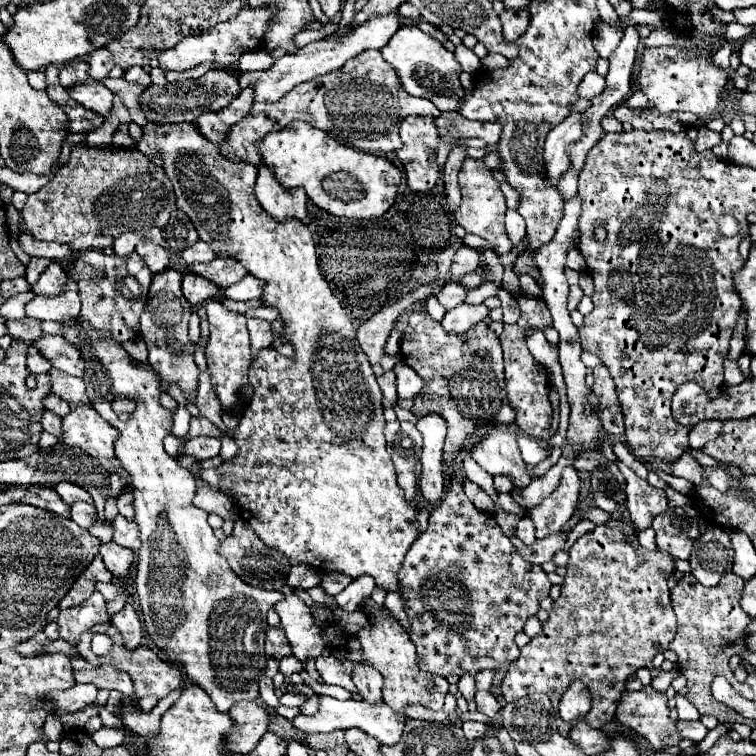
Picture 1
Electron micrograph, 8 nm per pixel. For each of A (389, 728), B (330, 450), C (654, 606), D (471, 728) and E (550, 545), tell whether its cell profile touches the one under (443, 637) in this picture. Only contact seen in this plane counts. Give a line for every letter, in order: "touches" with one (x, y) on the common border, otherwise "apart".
A: apart
B: touches (402, 563)
C: touches (515, 659)
D: apart
E: touches (522, 554)

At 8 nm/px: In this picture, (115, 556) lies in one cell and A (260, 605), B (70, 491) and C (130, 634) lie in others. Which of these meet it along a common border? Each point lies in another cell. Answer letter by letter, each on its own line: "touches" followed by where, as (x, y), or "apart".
A: touches (135, 559)
B: apart
C: apart

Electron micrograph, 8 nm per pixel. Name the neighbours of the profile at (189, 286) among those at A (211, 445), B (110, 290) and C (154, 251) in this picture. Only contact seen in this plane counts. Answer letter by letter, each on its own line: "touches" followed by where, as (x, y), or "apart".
A: apart
B: apart
C: apart

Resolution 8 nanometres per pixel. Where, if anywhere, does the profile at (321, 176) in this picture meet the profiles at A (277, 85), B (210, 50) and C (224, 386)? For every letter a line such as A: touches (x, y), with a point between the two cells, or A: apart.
A: apart
B: apart
C: apart

